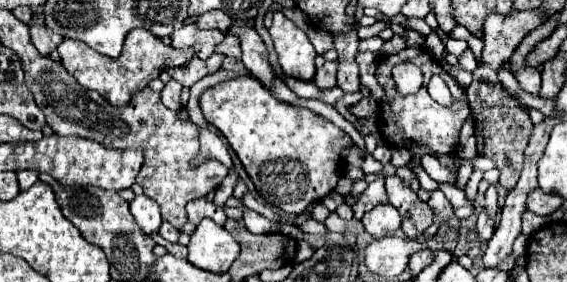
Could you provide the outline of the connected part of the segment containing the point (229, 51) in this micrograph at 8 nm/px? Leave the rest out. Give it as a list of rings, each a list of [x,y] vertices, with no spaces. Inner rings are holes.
[[[225,35],[223,43],[219,43],[215,47],[217,53],[223,53],[227,57],[235,57],[235,59],[241,59],[241,45],[239,45],[239,37],[233,37],[233,35]]]

